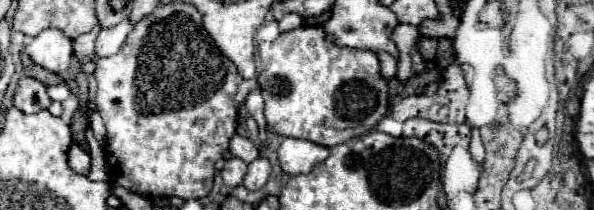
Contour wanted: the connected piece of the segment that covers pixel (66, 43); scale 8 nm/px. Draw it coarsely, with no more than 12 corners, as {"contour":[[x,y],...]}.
{"contour":[[47,28],[25,52],[45,70],[65,74],[73,40]]}

